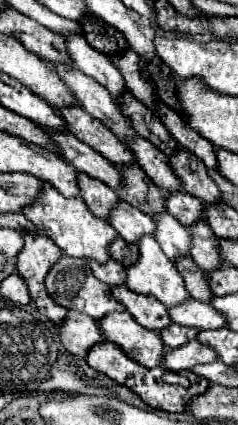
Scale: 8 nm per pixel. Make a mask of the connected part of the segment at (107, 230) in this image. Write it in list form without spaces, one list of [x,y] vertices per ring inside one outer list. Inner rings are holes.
[[[44,182],[42,186],[42,194],[40,198],[22,210],[22,214],[26,214],[26,218],[44,234],[48,236],[66,256],[72,258],[84,258],[84,260],[96,260],[96,262],[108,262],[108,244],[112,244],[112,240],[116,240],[116,232],[110,224],[106,224],[106,220],[96,218],[88,206],[84,204],[82,198],[64,198],[54,186],[50,186],[48,182]]]

